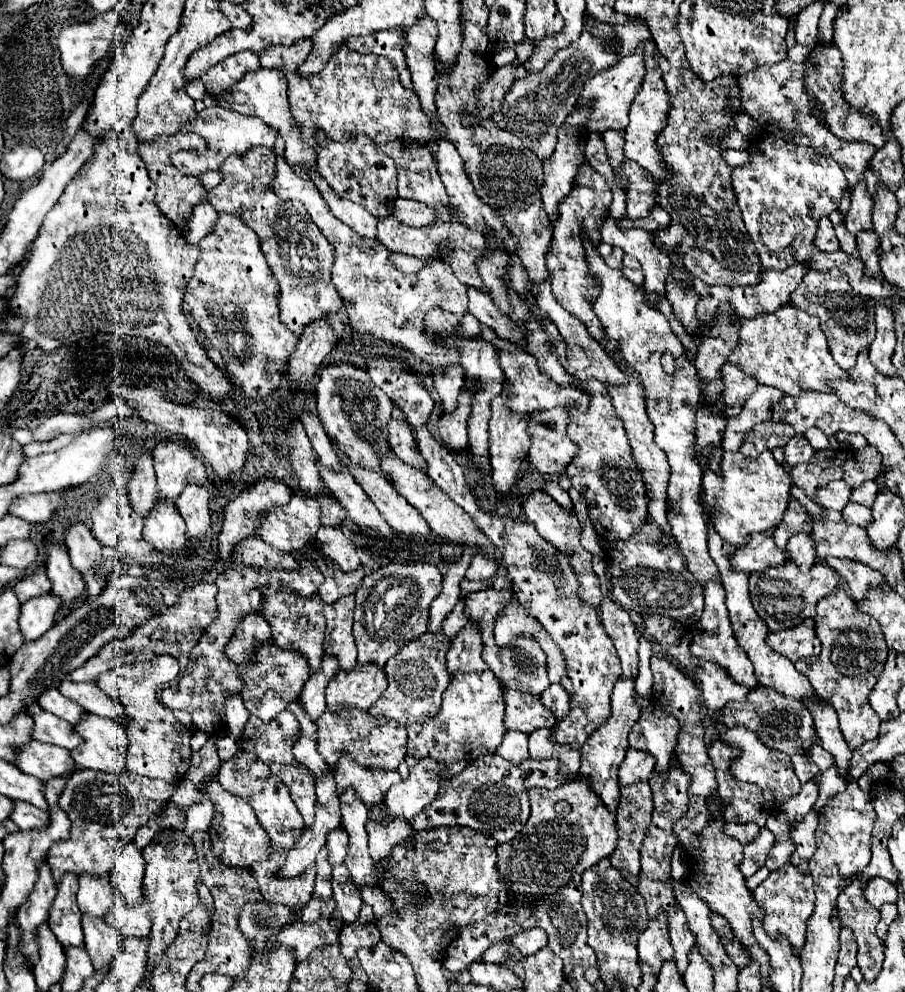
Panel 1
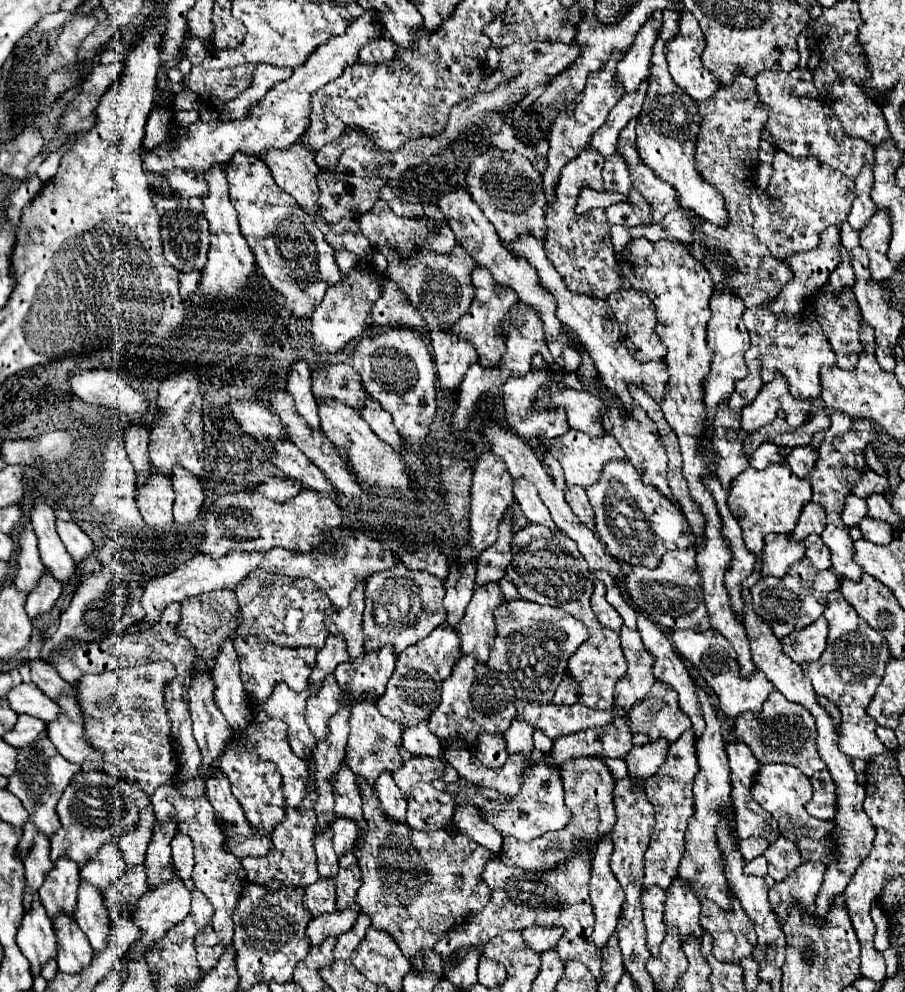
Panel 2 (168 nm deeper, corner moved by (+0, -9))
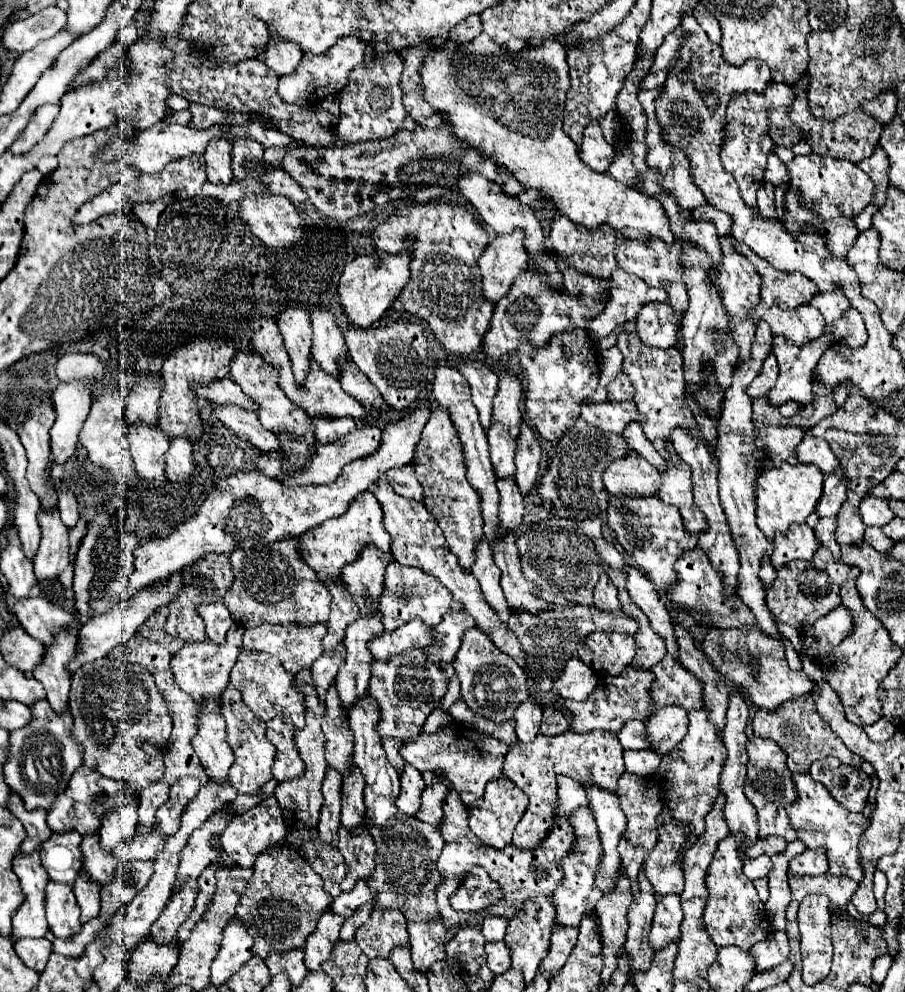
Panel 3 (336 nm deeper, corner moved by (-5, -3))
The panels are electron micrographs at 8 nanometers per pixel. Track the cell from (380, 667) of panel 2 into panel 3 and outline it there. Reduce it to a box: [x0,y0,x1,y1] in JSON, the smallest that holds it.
[367,620,431,660]

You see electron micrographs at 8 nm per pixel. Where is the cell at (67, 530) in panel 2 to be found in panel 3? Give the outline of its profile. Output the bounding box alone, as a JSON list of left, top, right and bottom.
[59,490,79,530]

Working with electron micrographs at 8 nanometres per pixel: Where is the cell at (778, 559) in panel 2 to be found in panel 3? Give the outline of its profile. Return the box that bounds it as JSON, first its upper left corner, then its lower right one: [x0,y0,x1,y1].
[771,524,819,568]

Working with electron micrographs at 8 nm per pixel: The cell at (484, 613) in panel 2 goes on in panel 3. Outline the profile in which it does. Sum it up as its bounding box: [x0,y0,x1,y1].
[471,540,511,622]

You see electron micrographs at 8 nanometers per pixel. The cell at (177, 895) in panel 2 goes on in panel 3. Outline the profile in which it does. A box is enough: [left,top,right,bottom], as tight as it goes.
[171,812,229,896]

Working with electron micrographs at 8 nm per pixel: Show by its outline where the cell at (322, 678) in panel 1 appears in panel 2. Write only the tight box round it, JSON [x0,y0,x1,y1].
[310,634,346,686]

